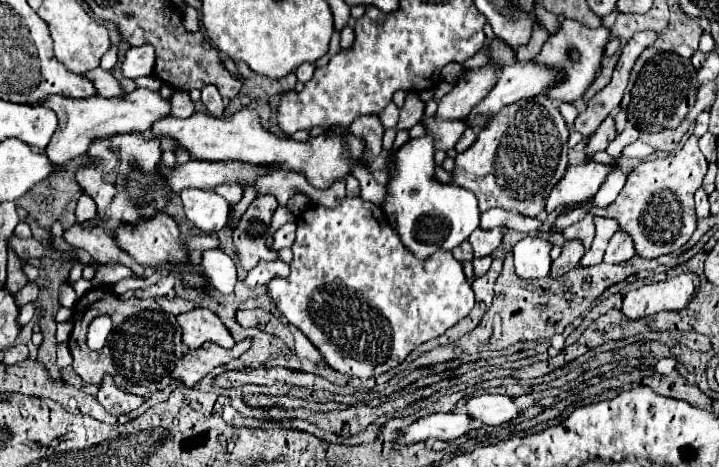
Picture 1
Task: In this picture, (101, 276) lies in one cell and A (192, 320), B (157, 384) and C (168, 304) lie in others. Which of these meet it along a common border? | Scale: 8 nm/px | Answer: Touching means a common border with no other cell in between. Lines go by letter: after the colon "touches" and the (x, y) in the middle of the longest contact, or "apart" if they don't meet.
A: apart
B: touches (103, 284)
C: apart

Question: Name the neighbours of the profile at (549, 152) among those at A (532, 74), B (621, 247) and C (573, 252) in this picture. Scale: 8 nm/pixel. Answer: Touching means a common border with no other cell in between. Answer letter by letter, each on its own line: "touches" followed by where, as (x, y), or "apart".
A: touches (516, 102)
B: apart
C: apart

